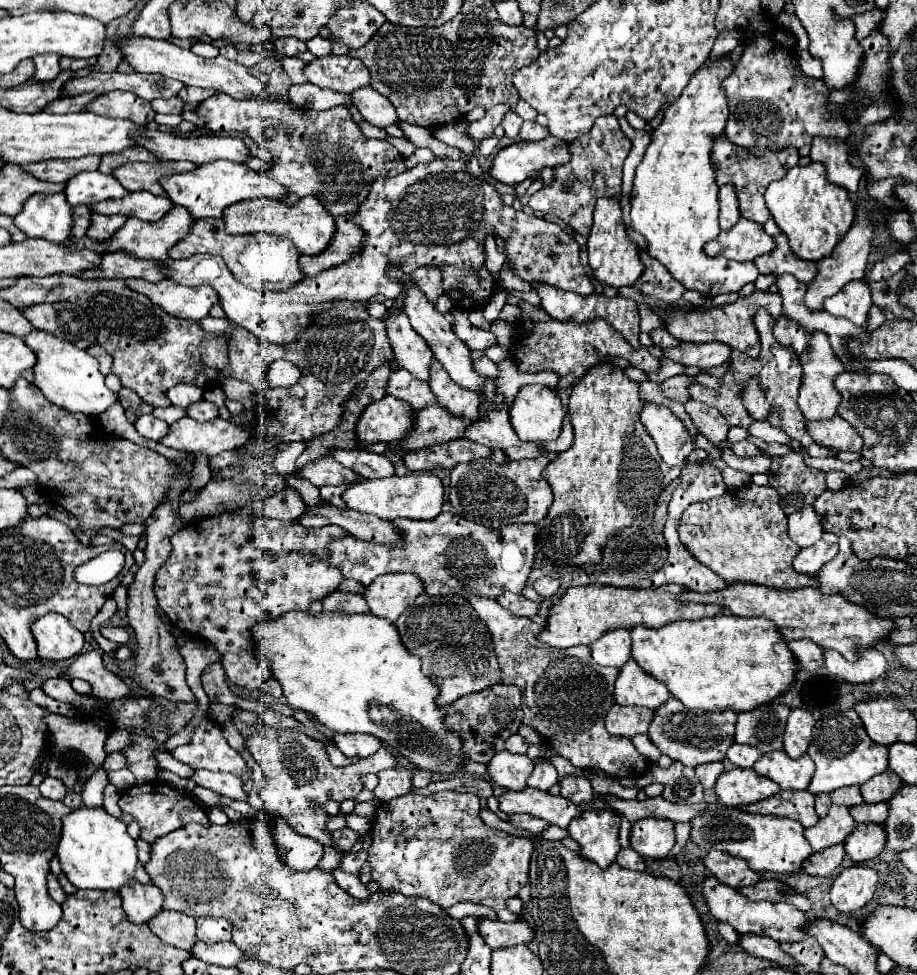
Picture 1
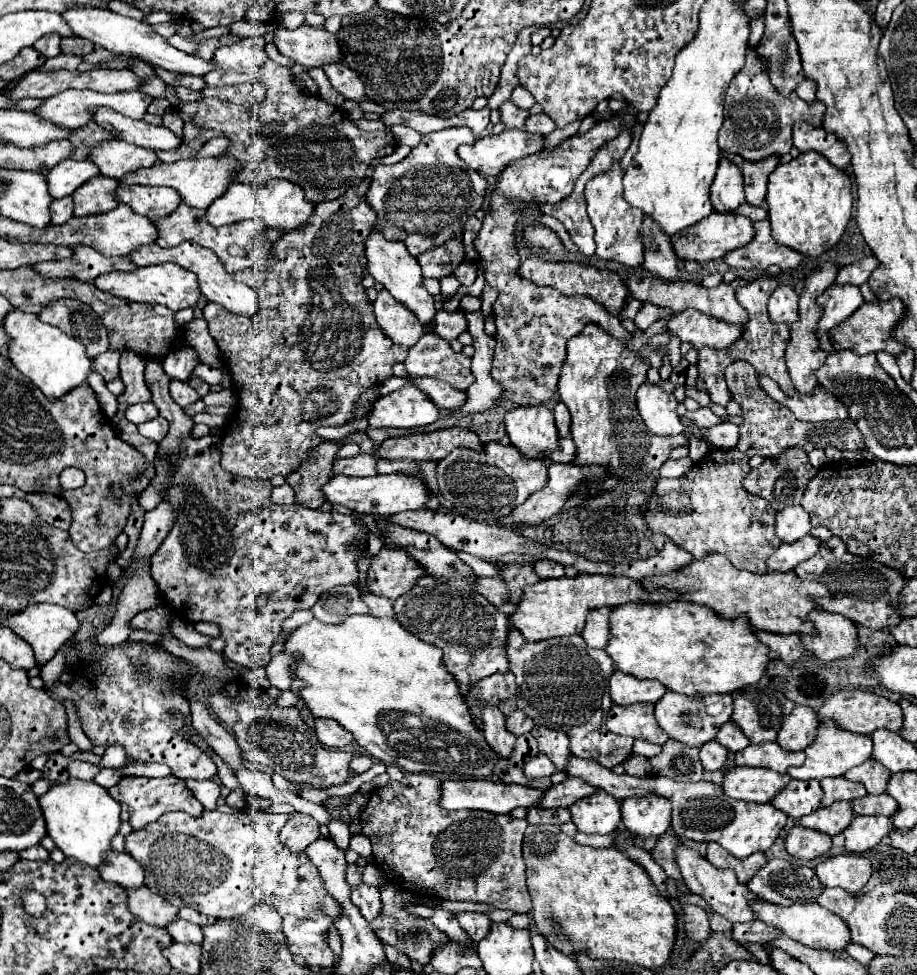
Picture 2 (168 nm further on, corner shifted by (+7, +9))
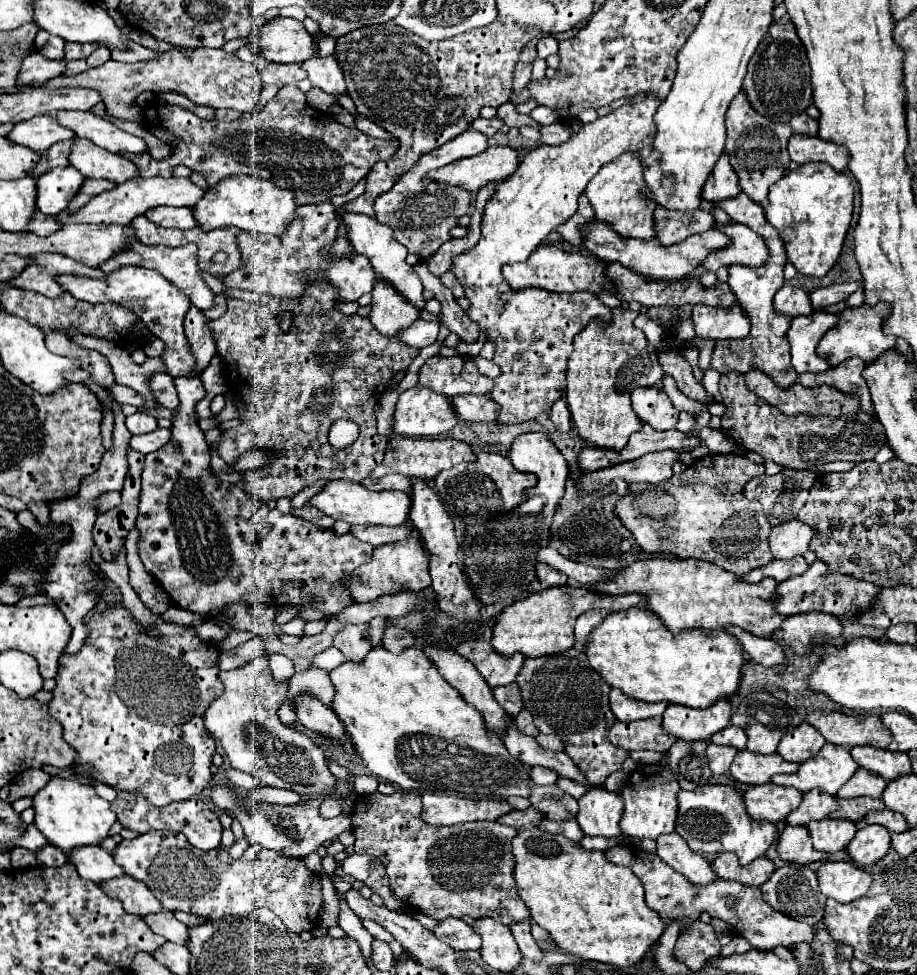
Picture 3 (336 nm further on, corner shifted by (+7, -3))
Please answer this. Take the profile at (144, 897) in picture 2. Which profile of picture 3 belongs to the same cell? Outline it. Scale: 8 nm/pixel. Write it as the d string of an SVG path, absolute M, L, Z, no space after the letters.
M123 876L123 880L111 880L111 882L99 884L99 886L107 892L107 896L119 898L123 902L123 908L127 914L145 918L149 914L163 912L163 906L151 894L151 890L143 882L139 882L131 876Z

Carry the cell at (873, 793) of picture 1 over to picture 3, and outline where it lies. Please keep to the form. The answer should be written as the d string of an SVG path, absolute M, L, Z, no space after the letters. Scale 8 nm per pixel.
M859 768L853 774L853 778L837 792L837 798L857 798L857 796L881 798L885 786L887 786L887 780L883 780L881 776L875 776L873 772L867 772L865 768Z

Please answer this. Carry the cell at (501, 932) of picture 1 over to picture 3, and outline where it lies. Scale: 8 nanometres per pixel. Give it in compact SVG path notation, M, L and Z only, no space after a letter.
M459 918L441 920L433 932L439 940L449 944L451 948L457 948L457 950L479 950L481 948L481 940L475 934L475 930Z

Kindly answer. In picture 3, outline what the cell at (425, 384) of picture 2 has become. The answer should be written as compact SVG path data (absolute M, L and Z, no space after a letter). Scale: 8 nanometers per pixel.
M453 396L449 398L455 414L463 422L483 422L497 420L495 404L487 396Z

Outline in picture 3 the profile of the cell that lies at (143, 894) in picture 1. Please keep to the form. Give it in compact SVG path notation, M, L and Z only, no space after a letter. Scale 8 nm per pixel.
M79 848L79 852L71 852L69 860L77 864L77 872L83 880L91 880L95 884L125 876L125 870L115 864L113 856L103 848Z

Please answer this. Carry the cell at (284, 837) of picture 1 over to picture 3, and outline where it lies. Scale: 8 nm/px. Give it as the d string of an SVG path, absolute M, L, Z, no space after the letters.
M213 786L209 796L217 808L227 810L231 816L235 812L237 820L241 822L241 826L245 830L249 844L259 844L261 848L277 850L277 852L283 852L283 856L291 856L291 858L305 858L305 856L317 852L317 848L323 846L325 842L337 838L341 832L351 830L351 822L347 816L337 816L337 818L327 820L319 814L317 808L309 808L309 806L301 806L301 804L269 806L269 804L255 804L253 800L245 802L229 786Z

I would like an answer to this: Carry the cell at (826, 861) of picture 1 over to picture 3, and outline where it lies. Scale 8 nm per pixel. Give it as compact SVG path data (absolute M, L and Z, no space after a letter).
M787 826L779 836L777 854L785 862L793 864L811 864L811 862L825 862L827 854L813 848L809 832L805 826Z

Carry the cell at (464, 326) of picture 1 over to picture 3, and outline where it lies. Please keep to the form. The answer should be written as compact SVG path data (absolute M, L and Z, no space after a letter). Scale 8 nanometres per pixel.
M415 320L415 324L411 324L411 328L407 328L407 332L403 332L403 336L399 336L399 340L403 340L405 344L409 344L413 348L425 348L437 340L439 328L441 328L439 322Z

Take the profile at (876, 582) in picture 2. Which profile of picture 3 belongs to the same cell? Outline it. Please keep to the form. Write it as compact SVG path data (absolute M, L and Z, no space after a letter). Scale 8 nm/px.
M815 560L807 572L799 576L791 576L791 580L785 580L779 584L779 612L785 616L789 614L803 614L803 612L825 612L831 616L837 616L839 620L843 618L855 618L859 612L869 610L875 598L879 596L881 588L873 582L867 580L857 580L853 576L839 574L831 570L823 560Z

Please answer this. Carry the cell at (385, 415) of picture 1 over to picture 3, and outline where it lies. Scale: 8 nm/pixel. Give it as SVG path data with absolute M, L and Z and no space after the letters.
M419 386L409 388L399 396L399 402L393 414L393 432L399 436L409 436L409 438L447 434L455 424L457 424L457 416L455 412L451 412L449 398L439 396L437 392L431 392L431 388L419 388Z

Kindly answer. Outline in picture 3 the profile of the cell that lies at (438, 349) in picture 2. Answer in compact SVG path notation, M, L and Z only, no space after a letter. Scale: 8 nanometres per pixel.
M431 356L419 370L419 386L431 388L443 396L479 394L485 396L493 388L493 380L479 374L471 356Z

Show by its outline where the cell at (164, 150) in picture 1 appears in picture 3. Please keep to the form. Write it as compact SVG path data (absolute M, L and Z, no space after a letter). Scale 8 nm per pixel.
M57 112L57 120L67 128L71 128L77 138L87 138L93 144L111 150L115 154L149 152L143 138L123 132L113 122L95 116L93 112Z

